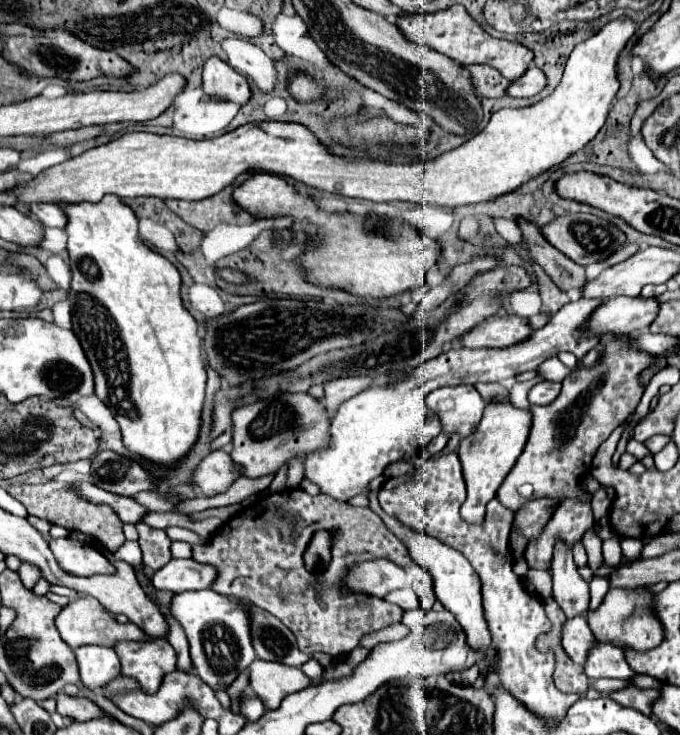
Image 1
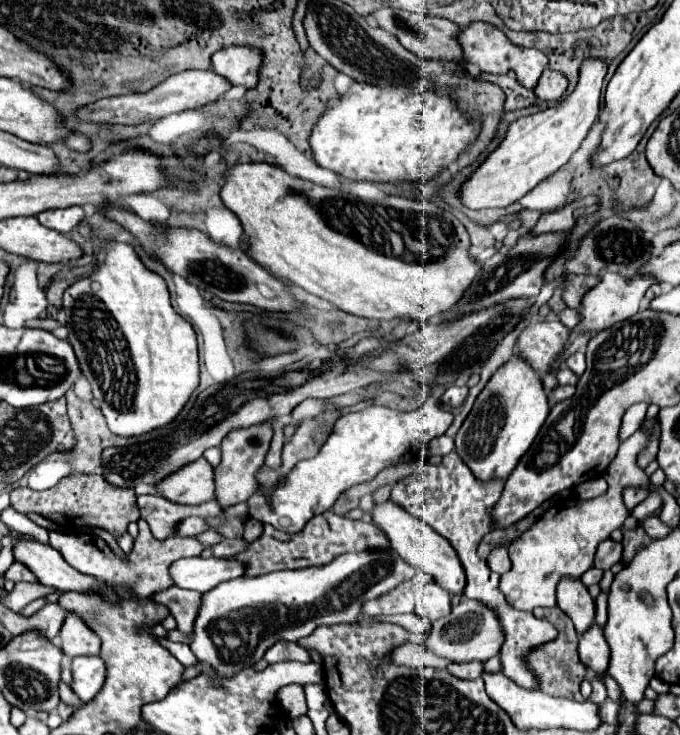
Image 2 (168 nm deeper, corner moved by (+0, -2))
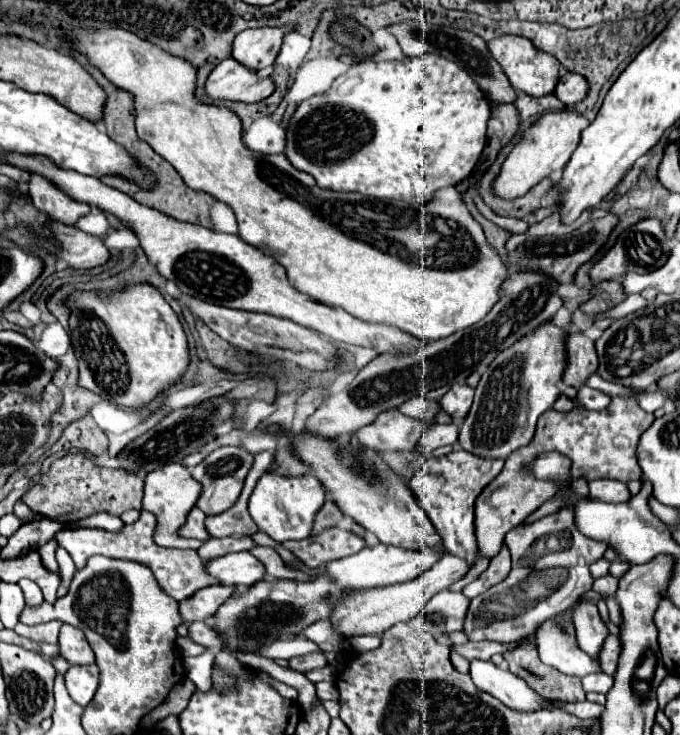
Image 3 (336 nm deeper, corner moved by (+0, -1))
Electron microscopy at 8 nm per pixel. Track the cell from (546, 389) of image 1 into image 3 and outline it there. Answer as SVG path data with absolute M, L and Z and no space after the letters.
M579 387L577 401L579 401L579 405L583 405L587 409L603 409L609 405L609 395L605 395L603 391L591 389L591 387Z

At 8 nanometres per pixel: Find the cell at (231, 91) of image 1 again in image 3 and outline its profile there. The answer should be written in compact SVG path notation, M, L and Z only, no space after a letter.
M277 27L277 29L245 29L233 41L231 57L237 59L251 71L259 71L263 67L273 65L283 35L289 33L291 27Z

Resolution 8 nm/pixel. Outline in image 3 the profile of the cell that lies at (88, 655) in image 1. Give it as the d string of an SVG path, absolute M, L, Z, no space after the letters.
M71 665L65 673L65 685L75 703L85 707L99 685L99 669L97 665Z

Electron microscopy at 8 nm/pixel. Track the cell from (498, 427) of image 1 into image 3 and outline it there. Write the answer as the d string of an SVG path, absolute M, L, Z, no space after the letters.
M545 323L495 357L481 375L481 381L475 387L473 405L463 419L459 431L461 449L483 459L507 459L509 453L533 441L539 415L551 409L561 395L559 375L563 373L563 335L565 329Z

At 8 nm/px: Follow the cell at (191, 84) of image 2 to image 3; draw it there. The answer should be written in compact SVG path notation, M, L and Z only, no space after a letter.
M235 59L221 61L207 77L205 81L205 93L211 99L221 101L243 101L243 103L255 103L273 93L275 85L267 79L257 79L253 71L247 71L241 63Z

